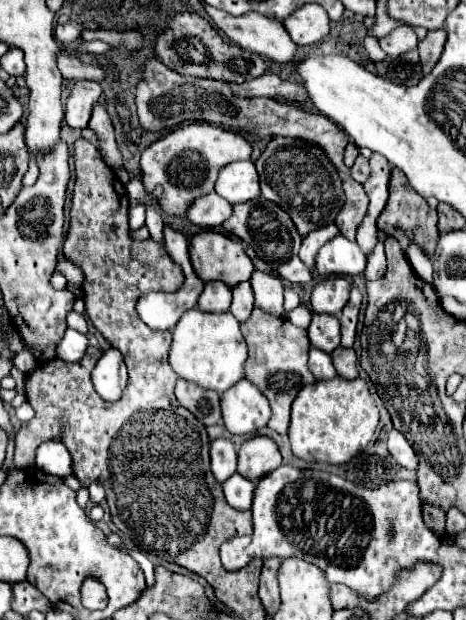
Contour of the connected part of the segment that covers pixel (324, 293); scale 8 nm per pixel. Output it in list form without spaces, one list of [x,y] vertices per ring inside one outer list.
[[[328,277],[322,279],[310,297],[314,313],[328,313],[338,315],[340,309],[346,305],[350,295],[350,283],[344,277]]]

